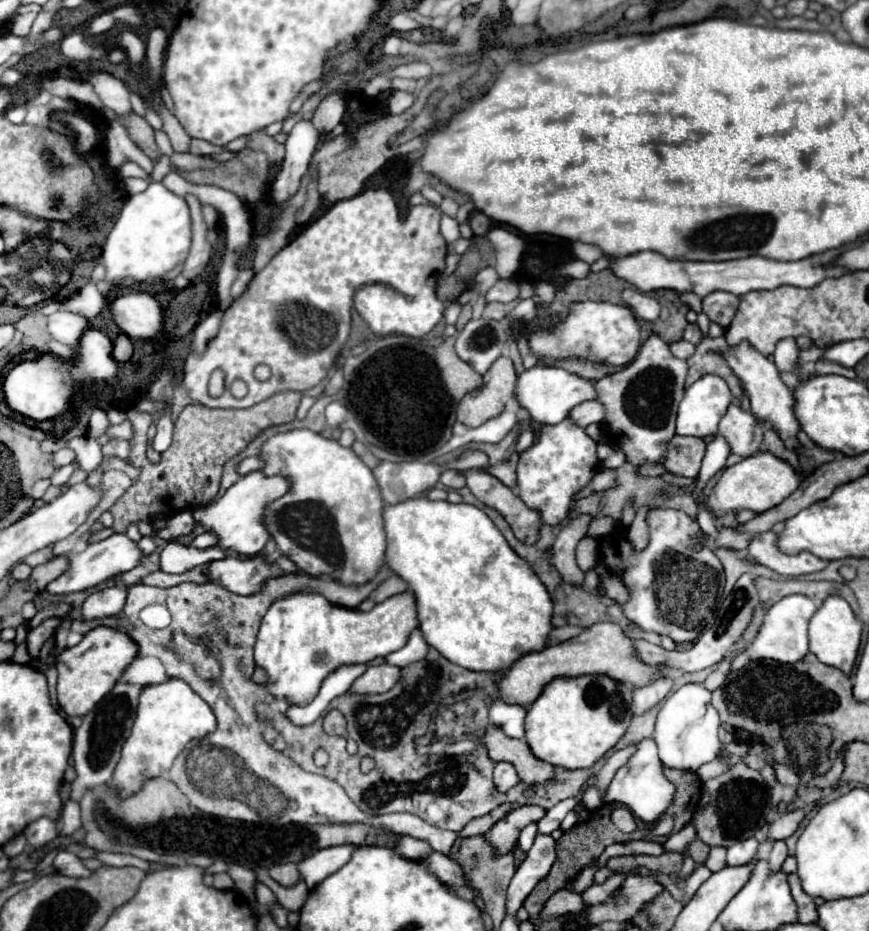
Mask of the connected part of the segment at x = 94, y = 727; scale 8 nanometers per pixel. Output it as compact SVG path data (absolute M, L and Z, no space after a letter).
M119 682L87 716L83 716L83 722L73 736L73 762L77 770L77 778L71 784L73 800L81 800L87 788L97 788L113 778L113 770L121 758L123 742L129 738L131 726L135 722L141 690L143 690L141 684Z

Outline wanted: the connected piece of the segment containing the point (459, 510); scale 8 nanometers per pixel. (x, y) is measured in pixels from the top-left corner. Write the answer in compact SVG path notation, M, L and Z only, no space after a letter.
M415 496L397 504L385 504L383 506L383 522L385 522L385 534L387 534L387 550L385 550L385 564L407 584L407 590L415 596L417 606L417 620L419 630L429 646L439 650L447 660L467 668L467 670L487 670L487 672L505 672L515 658L521 658L523 654L529 654L531 650L541 650L547 646L547 630L551 630L551 614L553 604L547 594L547 588L541 584L537 574L511 550L503 534L497 530L497 526L491 522L491 518L471 504L451 504L447 500L429 500L425 496Z

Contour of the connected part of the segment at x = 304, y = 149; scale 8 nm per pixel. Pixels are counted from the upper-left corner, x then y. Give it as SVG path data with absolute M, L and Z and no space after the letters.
M299 120L293 126L285 142L281 176L277 176L275 182L271 184L271 200L275 204L283 204L285 200L297 194L301 186L301 178L307 172L309 160L317 150L319 140L321 140L321 134L315 130L315 126L309 120Z

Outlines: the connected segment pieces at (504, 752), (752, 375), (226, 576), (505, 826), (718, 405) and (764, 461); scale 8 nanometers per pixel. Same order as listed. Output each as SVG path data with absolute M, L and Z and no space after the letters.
M489 726L485 732L485 746L495 762L513 762L519 770L519 778L527 784L543 784L555 776L555 768L533 756L525 740L515 740L503 734L497 726Z
M739 342L735 346L727 346L727 350L721 356L725 358L725 362L733 370L733 374L741 380L745 392L749 394L751 412L757 418L763 418L763 420L771 422L771 426L775 426L775 430L779 430L779 434L783 434L783 438L787 438L787 442L791 442L791 438L795 438L795 434L799 430L799 422L793 414L791 388L787 388L781 382L779 370L775 368L775 364L767 356L757 352L749 342Z
M225 556L221 560L207 562L205 576L235 594L251 594L269 580L271 564L263 558L235 558Z
M525 804L519 806L515 810L511 810L505 818L501 818L489 832L487 838L493 846L497 846L499 854L507 854L509 850L513 850L519 832L529 824L529 822L537 822L545 816L545 808L537 806L537 804Z
M707 374L685 390L677 414L677 434L707 438L717 432L717 424L727 412L733 396L723 378Z
M759 452L727 468L717 482L715 492L707 498L707 504L713 508L715 514L723 514L729 510L745 510L745 508L761 514L779 506L791 492L797 490L801 480L803 476L789 462L777 458L771 452Z

